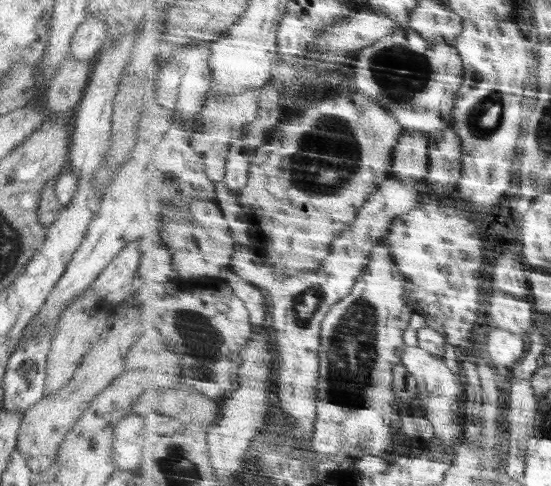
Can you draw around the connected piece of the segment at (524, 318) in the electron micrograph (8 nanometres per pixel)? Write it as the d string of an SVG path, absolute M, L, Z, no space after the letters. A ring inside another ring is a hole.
M495 293L489 299L491 297L493 297L493 301L489 301L489 305L491 305L491 317L495 319L497 327L509 329L513 333L527 333L529 329L535 327L535 305L529 299L513 297L513 295L507 295L507 293Z

